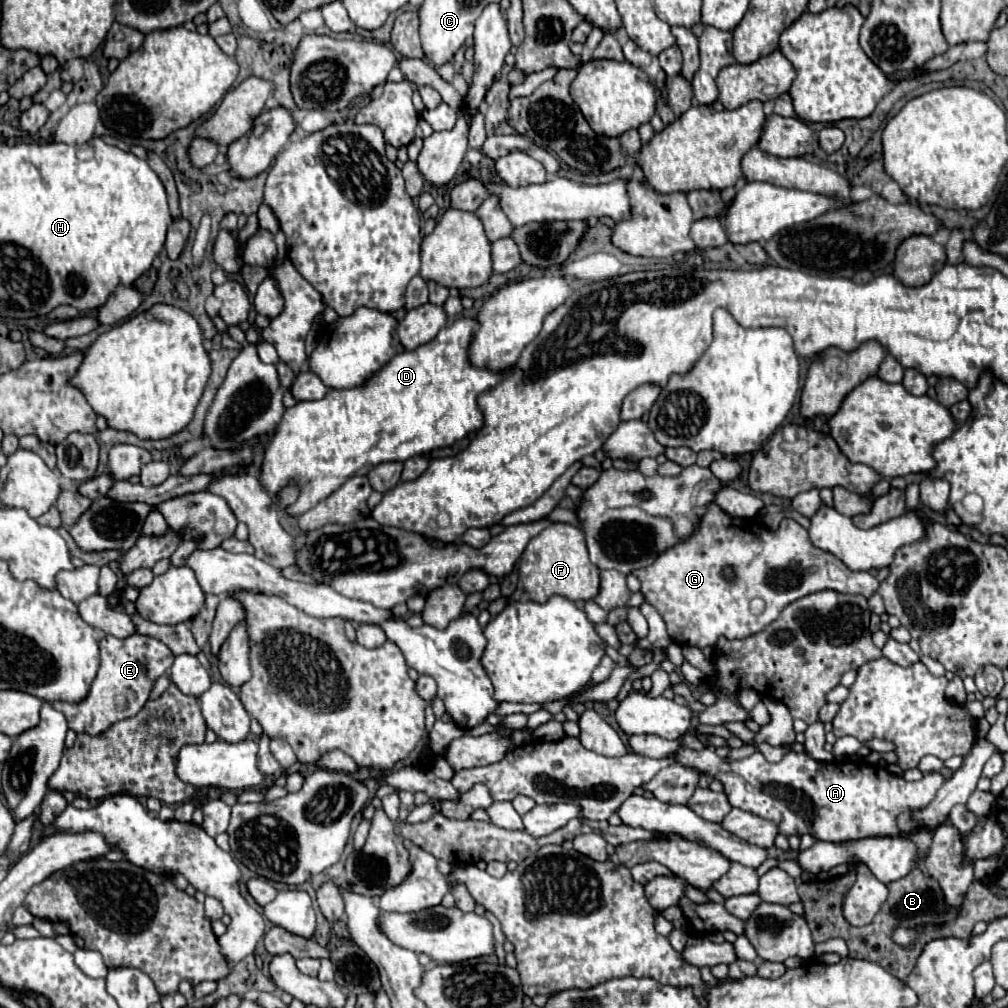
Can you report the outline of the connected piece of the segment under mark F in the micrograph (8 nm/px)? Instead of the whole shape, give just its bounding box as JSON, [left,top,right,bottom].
[517,523,599,603]

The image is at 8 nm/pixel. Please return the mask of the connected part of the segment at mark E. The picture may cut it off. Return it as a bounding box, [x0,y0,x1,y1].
[53,633,175,735]

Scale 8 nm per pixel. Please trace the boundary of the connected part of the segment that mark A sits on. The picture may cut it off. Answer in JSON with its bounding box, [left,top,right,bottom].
[629,735,945,841]

